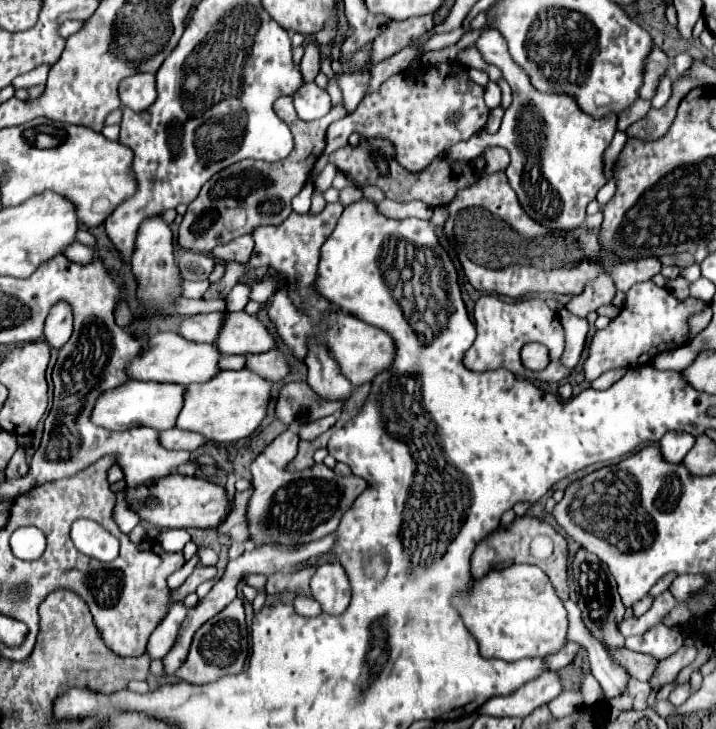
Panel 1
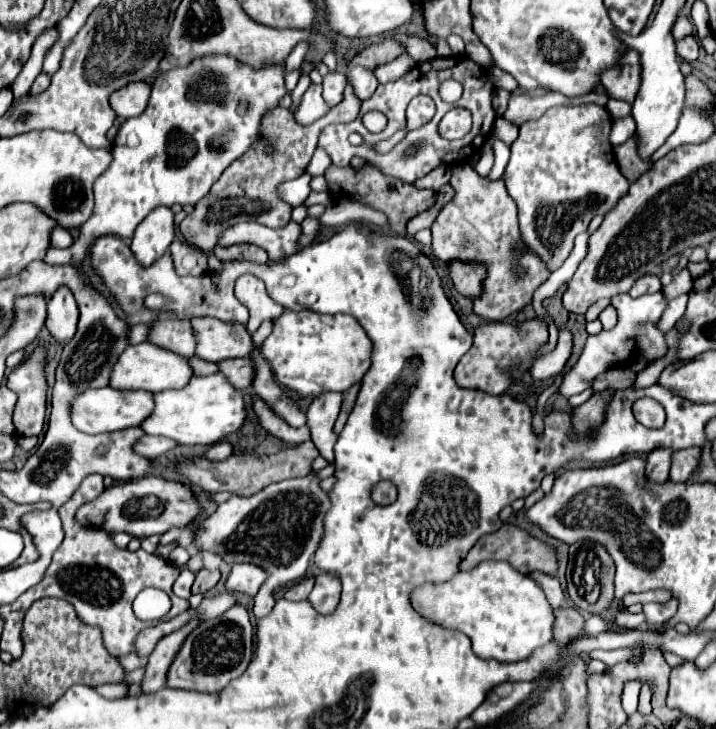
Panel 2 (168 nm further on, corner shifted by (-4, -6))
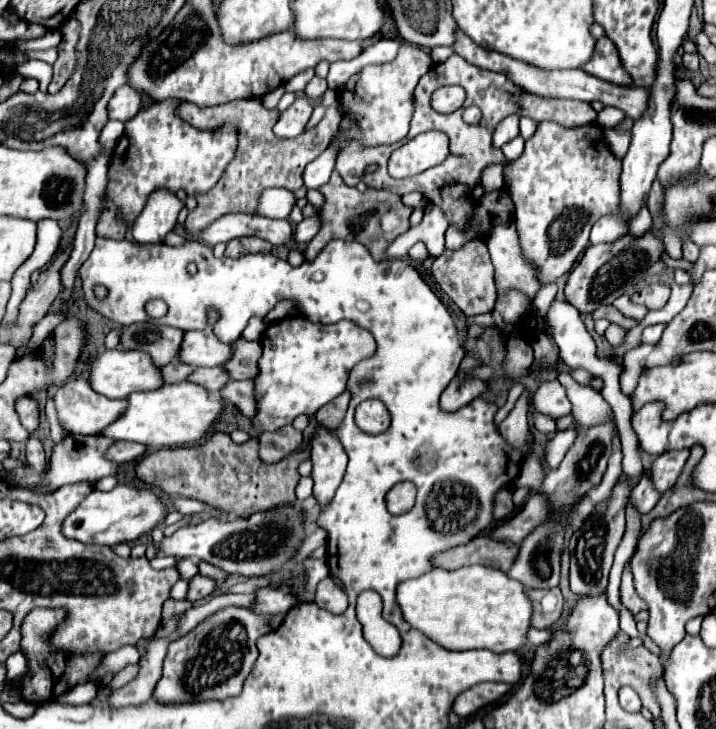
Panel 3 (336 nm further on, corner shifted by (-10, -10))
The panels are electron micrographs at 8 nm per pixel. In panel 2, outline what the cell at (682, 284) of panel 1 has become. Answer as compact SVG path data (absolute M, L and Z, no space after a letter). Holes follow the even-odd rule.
M680 295L680 297L672 299L672 301L668 303L668 309L666 309L664 315L662 315L662 321L660 321L658 329L662 329L662 331L666 333L666 331L684 315L686 303L688 303L688 295Z

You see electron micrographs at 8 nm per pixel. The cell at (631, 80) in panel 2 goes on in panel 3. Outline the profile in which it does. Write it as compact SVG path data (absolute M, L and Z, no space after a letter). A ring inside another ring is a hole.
M606 37L596 41L594 59L590 59L590 63L584 63L580 69L598 79L616 83L616 85L632 85L630 75L624 71L622 63L618 59L618 51L616 51L614 43Z

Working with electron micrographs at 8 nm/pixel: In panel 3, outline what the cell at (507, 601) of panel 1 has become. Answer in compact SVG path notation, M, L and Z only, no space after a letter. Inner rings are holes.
M474 565L454 571L432 569L418 579L402 581L396 591L396 601L412 627L450 651L516 651L526 643L526 631L530 629L532 605L522 583L492 567Z

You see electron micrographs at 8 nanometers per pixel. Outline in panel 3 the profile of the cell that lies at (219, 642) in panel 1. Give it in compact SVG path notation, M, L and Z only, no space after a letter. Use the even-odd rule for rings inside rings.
M226 607L222 611L216 611L208 619L204 619L198 627L194 627L188 635L178 637L168 645L168 653L164 659L164 669L162 677L154 689L154 699L160 703L194 703L194 701L210 701L210 699L228 699L234 697L242 691L244 679L252 671L256 659L258 659L258 649L256 649L256 639L260 635L266 635L272 631L270 627L270 615L258 615L256 611L248 607Z

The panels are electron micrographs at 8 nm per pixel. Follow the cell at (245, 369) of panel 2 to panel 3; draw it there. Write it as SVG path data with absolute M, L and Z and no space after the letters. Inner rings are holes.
M198 367L188 375L186 381L206 387L206 391L214 395L214 391L220 391L228 383L228 373L224 367Z

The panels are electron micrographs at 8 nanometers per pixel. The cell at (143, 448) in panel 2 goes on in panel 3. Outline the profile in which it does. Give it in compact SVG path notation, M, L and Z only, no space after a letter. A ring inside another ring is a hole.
M118 441L114 447L110 447L106 459L114 459L116 463L126 463L126 461L136 461L146 453L146 447L140 443L128 443L128 441Z

